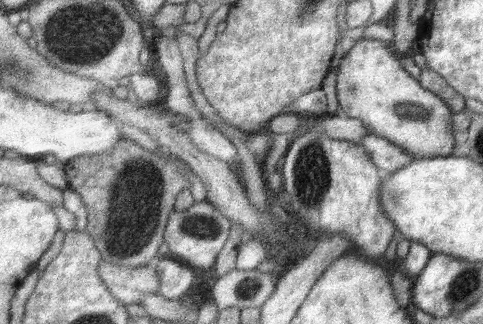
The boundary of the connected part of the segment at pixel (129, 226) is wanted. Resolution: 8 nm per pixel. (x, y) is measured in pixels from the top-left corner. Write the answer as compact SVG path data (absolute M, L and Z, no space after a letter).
M122 138L118 146L102 155L80 156L67 164L67 172L74 188L87 203L89 209L89 233L93 235L105 260L123 267L150 266L166 243L170 217L177 209L177 199L186 189L192 189L192 181L188 179L186 160L166 151L164 154L144 149L136 140Z

